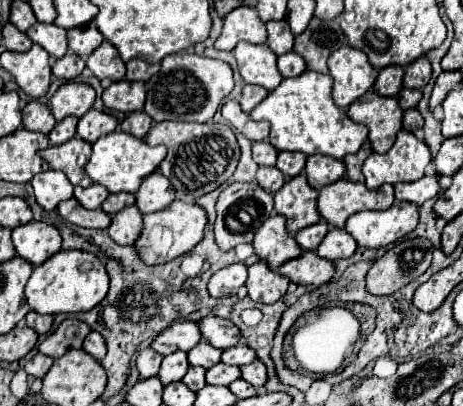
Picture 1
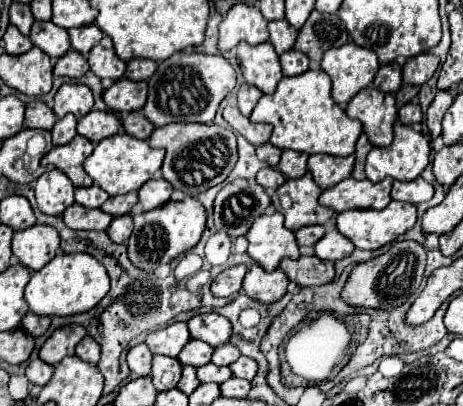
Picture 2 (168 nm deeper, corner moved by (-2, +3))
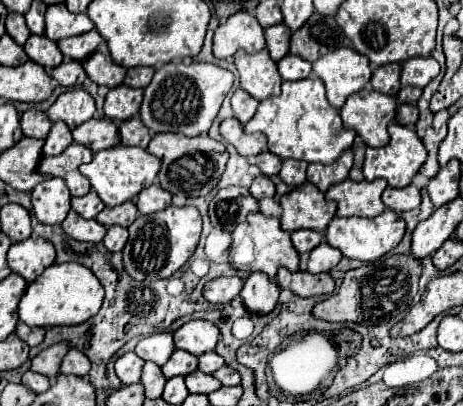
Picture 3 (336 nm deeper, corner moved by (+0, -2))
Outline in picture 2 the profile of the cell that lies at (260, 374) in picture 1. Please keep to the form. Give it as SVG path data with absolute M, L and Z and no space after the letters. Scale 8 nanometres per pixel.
M241 356L237 362L233 362L229 366L233 370L233 376L235 378L245 378L245 380L253 380L255 374L257 374L257 362L253 358L247 358L247 356Z

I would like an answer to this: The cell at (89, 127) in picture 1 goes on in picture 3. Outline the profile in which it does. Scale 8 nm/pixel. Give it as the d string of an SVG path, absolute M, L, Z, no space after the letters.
M89 119L73 129L73 139L93 153L119 145L119 129L111 119Z

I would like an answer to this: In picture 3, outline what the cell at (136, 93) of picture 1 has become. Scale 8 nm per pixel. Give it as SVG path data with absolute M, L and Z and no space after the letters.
M119 85L107 93L103 109L105 109L105 115L109 119L125 121L125 119L131 119L133 115L139 113L141 101L143 101L143 89Z

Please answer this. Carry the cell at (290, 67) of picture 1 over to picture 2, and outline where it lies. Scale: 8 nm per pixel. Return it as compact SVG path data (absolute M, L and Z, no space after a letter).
M287 50L285 54L281 54L281 68L283 68L283 76L303 74L309 70L309 58L303 52Z

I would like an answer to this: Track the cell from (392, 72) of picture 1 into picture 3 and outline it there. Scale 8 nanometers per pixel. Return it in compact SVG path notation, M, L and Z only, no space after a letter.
M389 63L389 65L381 65L373 71L371 77L371 85L375 91L397 97L401 85L399 85L399 73L401 73L401 65L399 63Z

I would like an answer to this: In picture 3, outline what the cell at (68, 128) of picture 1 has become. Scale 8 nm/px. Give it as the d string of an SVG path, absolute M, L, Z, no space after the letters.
M57 121L57 123L51 127L51 131L49 131L47 139L45 139L43 155L47 155L47 157L49 157L49 155L59 155L59 153L63 153L71 143L73 143L73 137L71 137L69 127L67 127L65 123Z

